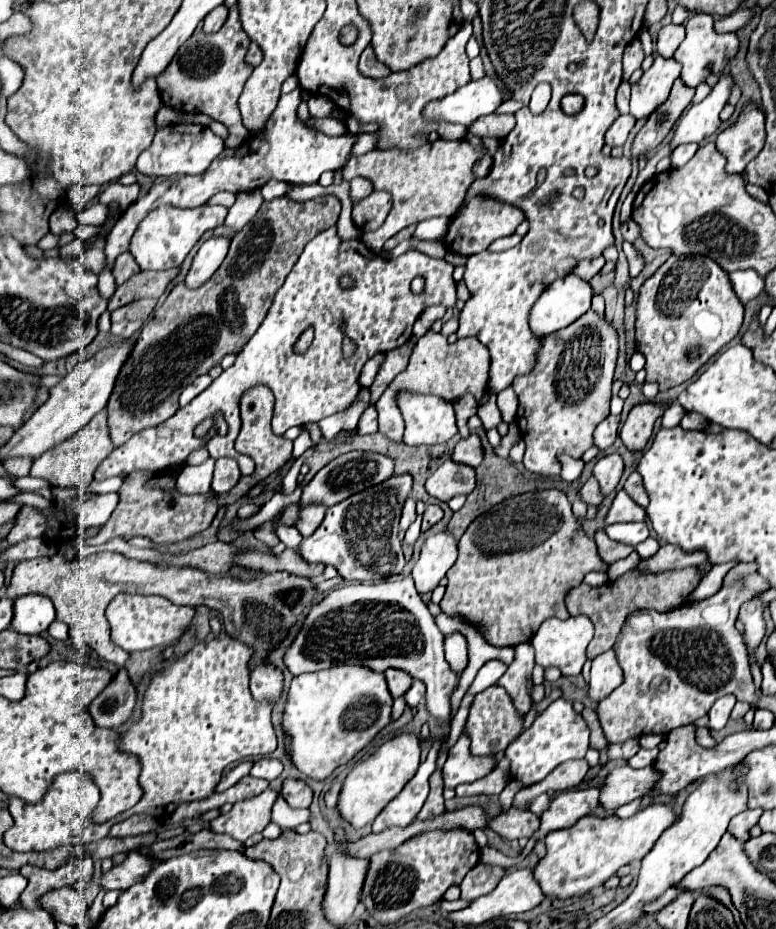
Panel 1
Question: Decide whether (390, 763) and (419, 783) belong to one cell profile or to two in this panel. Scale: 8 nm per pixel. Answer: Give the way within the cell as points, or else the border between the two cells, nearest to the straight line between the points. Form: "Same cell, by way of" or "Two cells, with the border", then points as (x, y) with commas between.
Two cells, with the border (385, 808), (386, 805), (390, 804), (390, 801), (394, 800), (394, 797), (398, 796), (398, 793), (402, 792), (406, 783), (417, 773), (421, 763)

